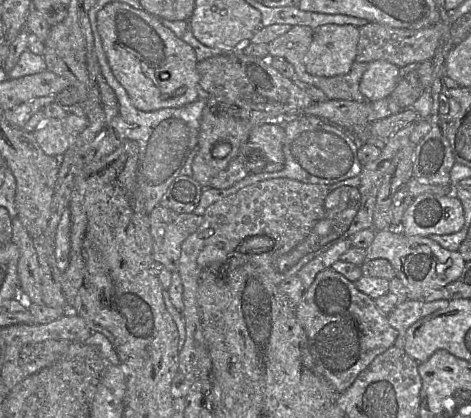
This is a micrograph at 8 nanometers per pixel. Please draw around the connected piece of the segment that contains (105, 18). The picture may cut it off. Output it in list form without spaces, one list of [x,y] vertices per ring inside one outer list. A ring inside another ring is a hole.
[[[110,2],[97,13],[96,20],[108,64],[137,109],[151,112],[163,108],[178,108],[200,97],[200,75],[193,48],[164,26],[159,18],[142,8],[133,8],[123,2]]]

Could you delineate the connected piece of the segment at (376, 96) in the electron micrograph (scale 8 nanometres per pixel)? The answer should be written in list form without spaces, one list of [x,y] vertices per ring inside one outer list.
[[[385,60],[367,64],[360,80],[360,91],[369,102],[389,97],[400,79],[399,67]]]

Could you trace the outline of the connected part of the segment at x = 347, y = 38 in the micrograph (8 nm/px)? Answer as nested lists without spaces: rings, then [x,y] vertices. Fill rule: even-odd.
[[[325,24],[314,30],[305,56],[306,71],[315,76],[346,74],[357,52],[359,28],[351,24]]]

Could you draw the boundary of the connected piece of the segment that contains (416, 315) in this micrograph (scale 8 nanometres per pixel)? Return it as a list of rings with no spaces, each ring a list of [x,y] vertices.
[[[407,299],[402,303],[396,304],[394,309],[387,315],[388,323],[397,331],[394,346],[403,349],[407,329],[419,319],[447,305],[448,300],[445,299],[430,302]]]

